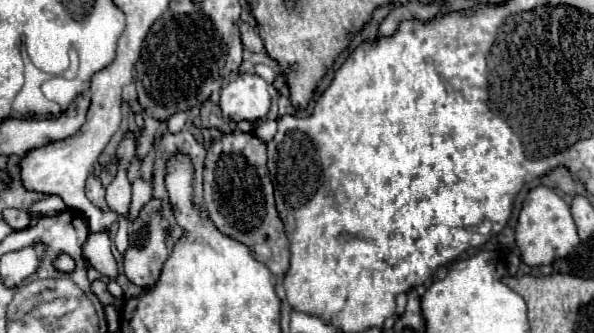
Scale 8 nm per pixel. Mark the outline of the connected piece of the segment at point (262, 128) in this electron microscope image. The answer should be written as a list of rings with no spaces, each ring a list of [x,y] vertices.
[[[264,119],[256,125],[256,131],[254,131],[264,143],[268,143],[274,135],[276,135],[276,121],[270,121],[270,119]]]

